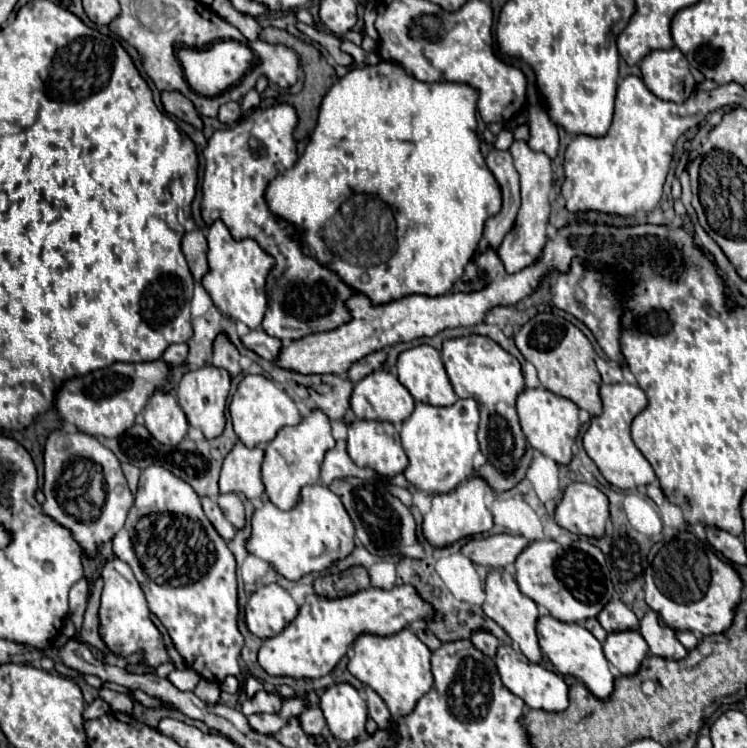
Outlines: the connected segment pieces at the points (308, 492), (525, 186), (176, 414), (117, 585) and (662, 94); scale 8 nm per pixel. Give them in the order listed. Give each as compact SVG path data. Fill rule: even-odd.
M309 485L301 491L301 503L291 511L281 511L265 501L251 517L249 553L269 561L289 581L299 581L307 573L323 571L351 555L355 549L355 525L347 515L341 499L321 485Z
M513 141L509 147L509 153L513 155L515 169L519 173L521 183L521 209L515 221L515 231L511 231L503 245L499 247L499 257L505 265L507 273L519 273L521 269L533 265L547 243L547 219L549 219L549 193L553 187L553 163L545 153L535 153L529 149L525 141Z
M157 391L145 405L143 411L147 431L161 443L161 445L179 445L181 439L187 435L187 417L179 409L175 395L167 395Z
M109 557L105 567L101 569L101 577L105 585L103 585L101 609L99 609L99 617L101 617L99 635L107 645L107 649L117 657L129 657L133 653L141 653L141 663L147 667L159 667L161 663L167 663L169 655L163 643L163 635L149 617L151 613L145 595L135 575L131 573L131 567L119 561L117 557Z
M677 47L649 53L641 61L641 73L649 91L663 101L683 103L695 93L695 79L689 71L687 59Z

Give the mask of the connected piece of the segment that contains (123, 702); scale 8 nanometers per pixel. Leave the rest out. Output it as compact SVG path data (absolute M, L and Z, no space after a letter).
M101 689L101 697L111 705L113 711L121 711L121 713L127 713L127 715L133 711L131 697L127 697L123 693L115 693L115 691L109 691L109 689Z

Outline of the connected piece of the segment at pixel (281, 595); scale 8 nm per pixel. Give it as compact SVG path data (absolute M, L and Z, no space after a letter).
M271 583L259 589L245 607L247 627L259 639L269 639L281 633L295 617L297 617L297 603L293 597L279 585Z

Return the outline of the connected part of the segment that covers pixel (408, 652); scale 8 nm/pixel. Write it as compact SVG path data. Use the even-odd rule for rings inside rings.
M403 629L389 637L361 635L353 643L353 657L349 659L349 671L361 683L369 685L385 701L393 717L403 717L409 715L415 709L417 701L433 687L429 659L431 651L409 629Z

